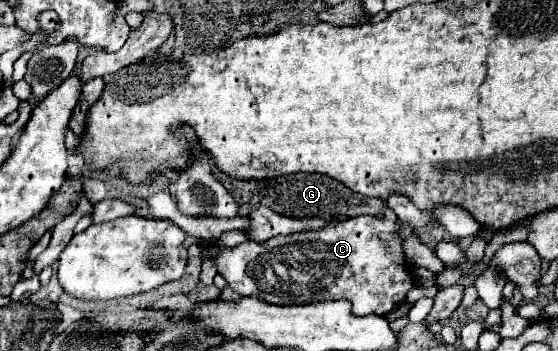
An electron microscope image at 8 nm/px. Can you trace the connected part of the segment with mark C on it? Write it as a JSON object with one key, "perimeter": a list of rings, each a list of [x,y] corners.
{"perimeter":[[[387,210],[381,218],[375,216],[357,216],[337,226],[325,226],[319,230],[309,230],[291,236],[275,236],[267,242],[243,242],[233,248],[219,248],[217,244],[207,246],[207,256],[215,262],[217,272],[225,276],[231,290],[241,296],[263,298],[269,304],[291,306],[291,304],[311,304],[325,300],[349,300],[353,304],[355,316],[367,314],[389,314],[393,306],[405,302],[407,292],[415,286],[409,262],[403,256],[401,240],[397,238],[397,216]]]}

